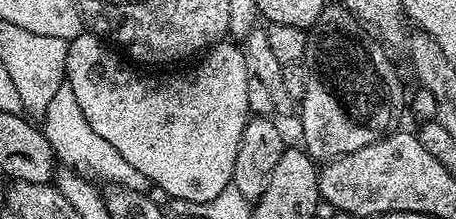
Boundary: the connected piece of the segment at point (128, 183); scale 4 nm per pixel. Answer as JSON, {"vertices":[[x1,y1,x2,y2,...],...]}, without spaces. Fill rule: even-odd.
{"vertices":[[68,82,61,84,59,90,51,97,45,115,40,117,39,127,47,142,51,142,54,156,64,167,74,168,79,175,97,182,105,180,106,185,121,185,123,188,144,193,150,191,149,179,139,174,139,170,135,170,135,166,131,166,131,162,127,162,127,158,123,158,123,154,119,154,119,150,115,150,111,142,99,138,99,134,91,130,91,122,83,118,83,110,79,110,75,90,71,90]]}

